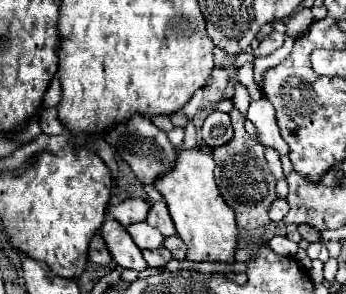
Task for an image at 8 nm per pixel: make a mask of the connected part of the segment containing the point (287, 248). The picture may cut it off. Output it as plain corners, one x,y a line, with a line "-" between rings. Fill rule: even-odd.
285,235
273,237
273,239
269,241
269,247
271,247
275,253
285,255
285,257
293,257
293,255
299,251
299,245
293,243
293,241
289,241

